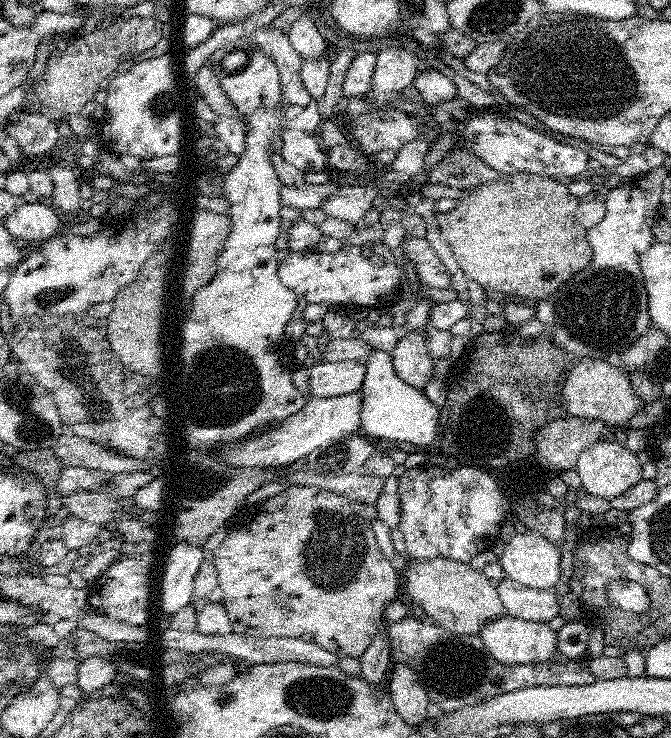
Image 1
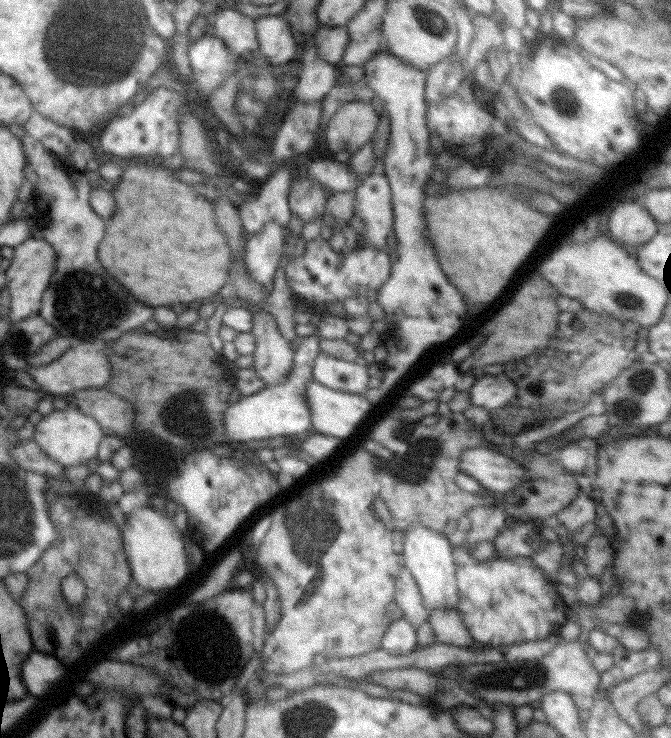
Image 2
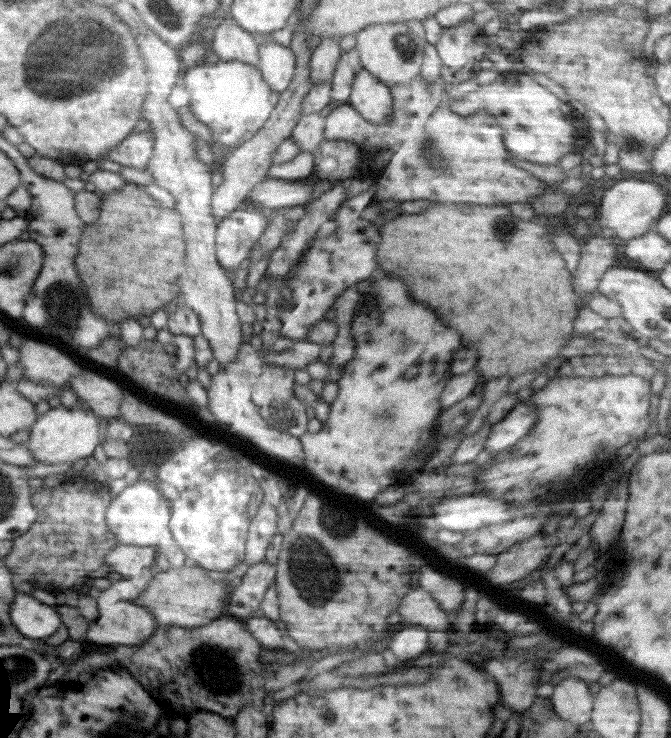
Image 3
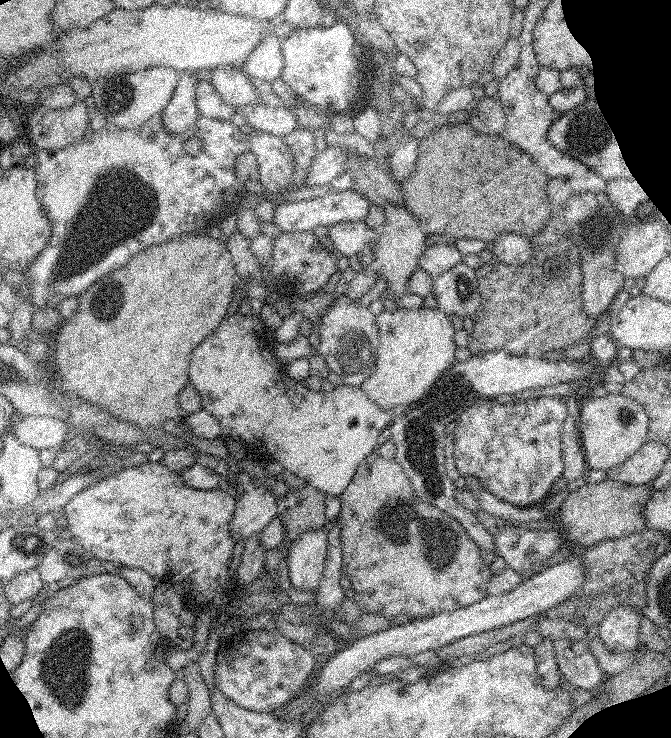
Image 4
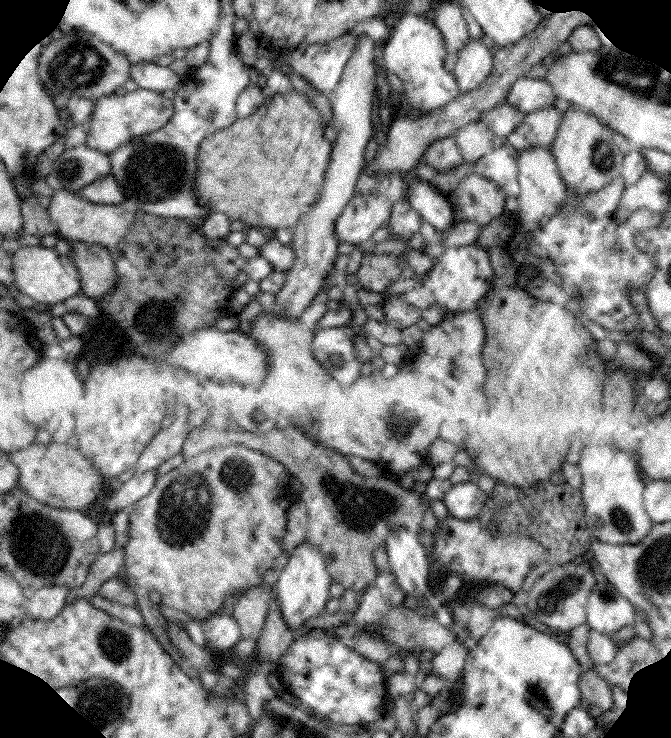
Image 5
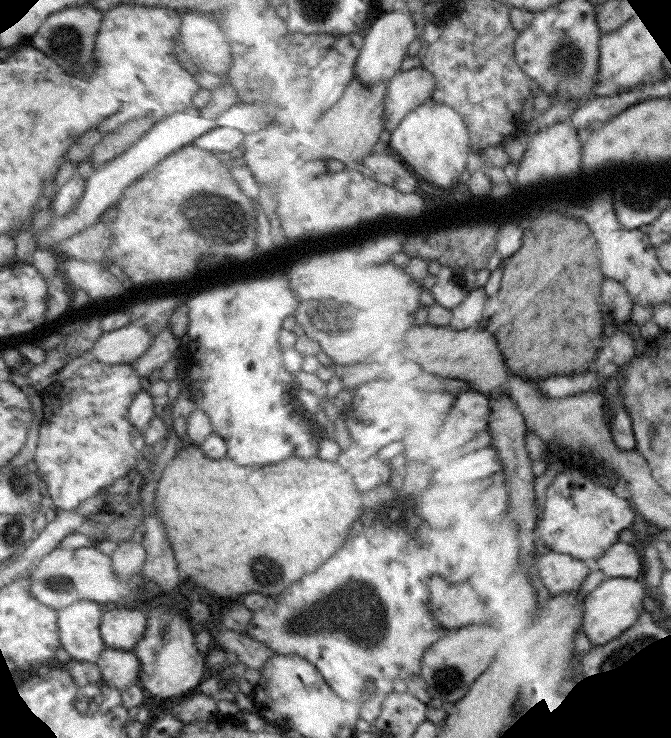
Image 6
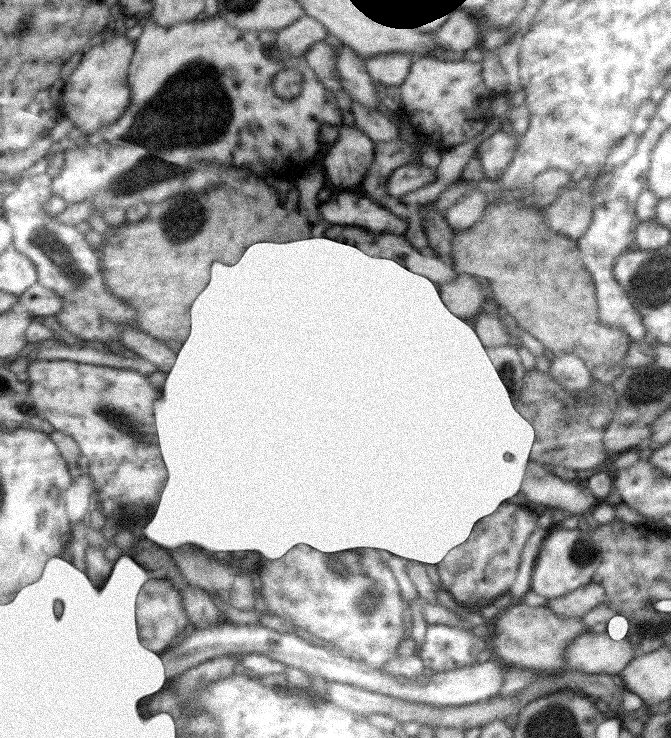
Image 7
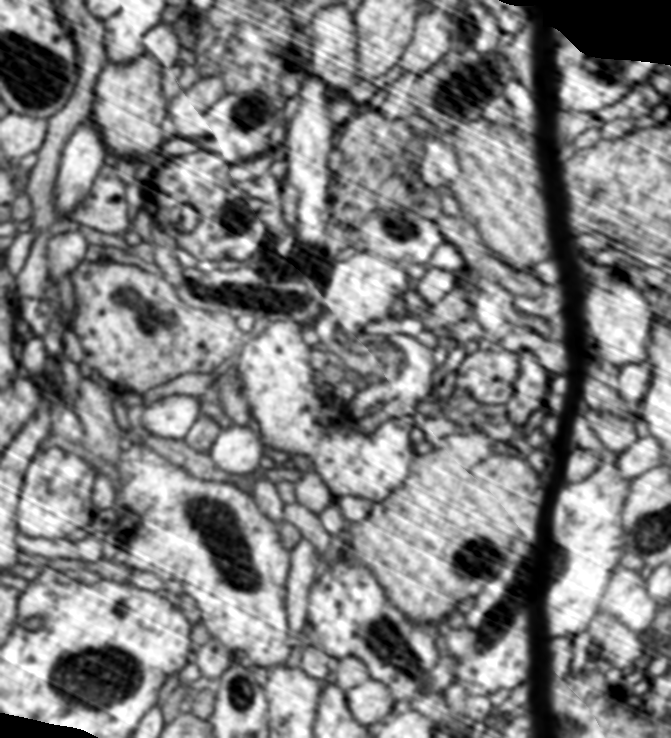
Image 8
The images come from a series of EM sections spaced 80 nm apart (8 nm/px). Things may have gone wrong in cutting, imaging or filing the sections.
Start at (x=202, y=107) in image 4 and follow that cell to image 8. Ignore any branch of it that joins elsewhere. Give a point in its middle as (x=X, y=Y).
(x=617, y=430)

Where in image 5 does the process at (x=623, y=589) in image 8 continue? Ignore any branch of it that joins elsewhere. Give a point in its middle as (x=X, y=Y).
(x=652, y=193)

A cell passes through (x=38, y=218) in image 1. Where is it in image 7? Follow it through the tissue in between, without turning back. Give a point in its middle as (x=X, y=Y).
(x=14, y=274)

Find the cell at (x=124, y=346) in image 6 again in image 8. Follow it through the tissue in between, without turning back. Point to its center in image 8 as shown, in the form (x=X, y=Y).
(x=238, y=449)

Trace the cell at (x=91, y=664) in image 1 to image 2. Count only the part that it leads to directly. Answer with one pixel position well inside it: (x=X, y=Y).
(x=559, y=710)

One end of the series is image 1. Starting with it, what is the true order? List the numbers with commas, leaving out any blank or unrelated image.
1, 2, 5, 3, 6, 4, 7, 8

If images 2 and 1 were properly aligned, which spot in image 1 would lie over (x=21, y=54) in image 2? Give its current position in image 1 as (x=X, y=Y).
(x=664, y=93)

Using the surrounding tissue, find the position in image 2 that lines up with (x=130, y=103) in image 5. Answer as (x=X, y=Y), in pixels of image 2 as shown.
(x=19, y=263)

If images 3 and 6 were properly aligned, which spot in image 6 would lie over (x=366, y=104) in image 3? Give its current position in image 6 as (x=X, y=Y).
(x=443, y=589)

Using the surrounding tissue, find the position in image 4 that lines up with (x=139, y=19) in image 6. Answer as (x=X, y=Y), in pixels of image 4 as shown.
(x=559, y=712)

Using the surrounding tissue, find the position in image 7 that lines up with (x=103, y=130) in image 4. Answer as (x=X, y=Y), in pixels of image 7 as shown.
(x=211, y=26)

